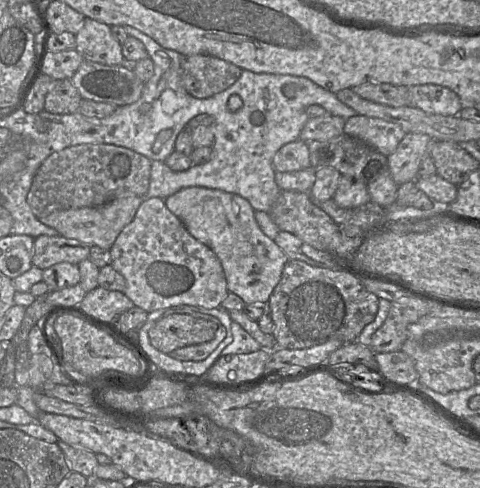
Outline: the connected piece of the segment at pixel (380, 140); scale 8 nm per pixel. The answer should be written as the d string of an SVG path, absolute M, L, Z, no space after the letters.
M355 115L346 119L343 132L390 156L405 136L401 126L379 118Z

